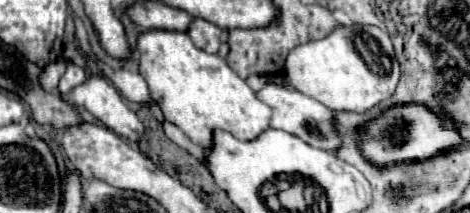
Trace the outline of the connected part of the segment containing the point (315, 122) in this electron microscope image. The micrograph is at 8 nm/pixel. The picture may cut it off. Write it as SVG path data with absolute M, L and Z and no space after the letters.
M269 82L263 90L259 90L257 98L273 110L273 118L271 118L273 128L299 136L303 142L307 142L309 146L319 148L319 150L335 152L341 148L341 136L339 136L339 130L335 128L335 112L331 108L323 106L321 102L317 102L297 90L291 92L291 90L283 88L281 84L273 84L273 82Z

